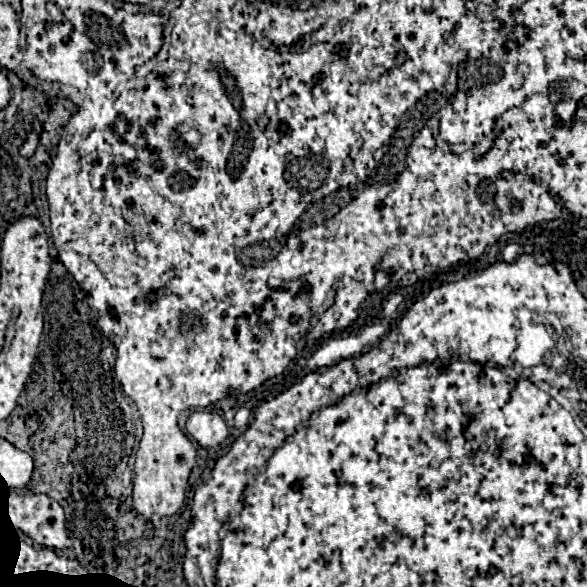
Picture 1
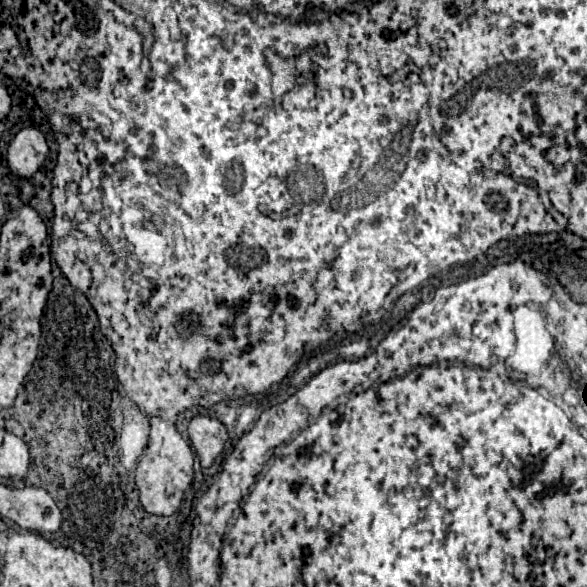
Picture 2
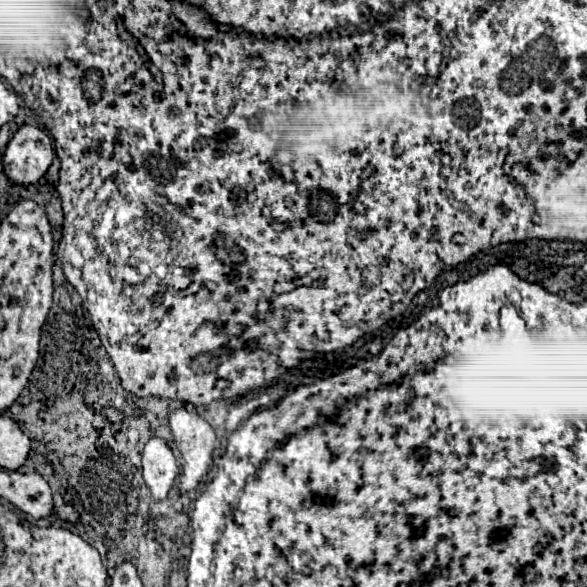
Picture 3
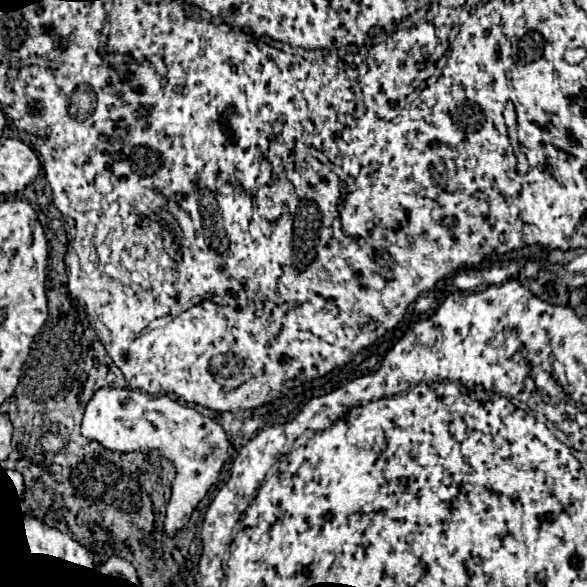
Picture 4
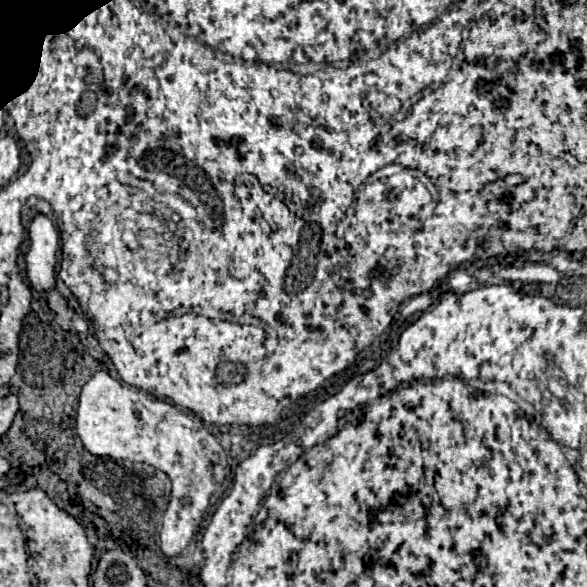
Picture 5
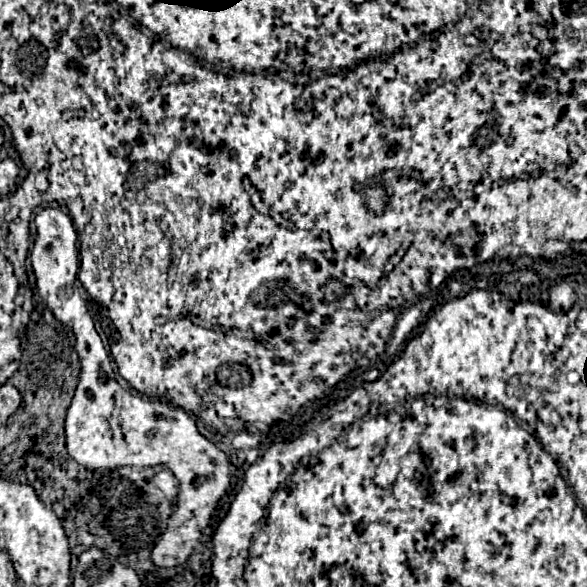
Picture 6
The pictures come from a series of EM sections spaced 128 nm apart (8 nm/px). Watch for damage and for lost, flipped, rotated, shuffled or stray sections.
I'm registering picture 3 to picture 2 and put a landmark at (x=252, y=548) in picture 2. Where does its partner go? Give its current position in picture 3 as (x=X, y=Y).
(x=242, y=549)

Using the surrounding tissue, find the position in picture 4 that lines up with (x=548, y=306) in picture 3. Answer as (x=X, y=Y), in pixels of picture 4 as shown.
(x=563, y=317)

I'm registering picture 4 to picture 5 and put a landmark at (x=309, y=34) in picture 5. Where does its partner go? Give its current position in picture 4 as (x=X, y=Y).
(x=318, y=33)

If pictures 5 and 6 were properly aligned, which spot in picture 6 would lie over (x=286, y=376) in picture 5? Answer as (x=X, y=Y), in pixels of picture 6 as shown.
(x=284, y=378)

